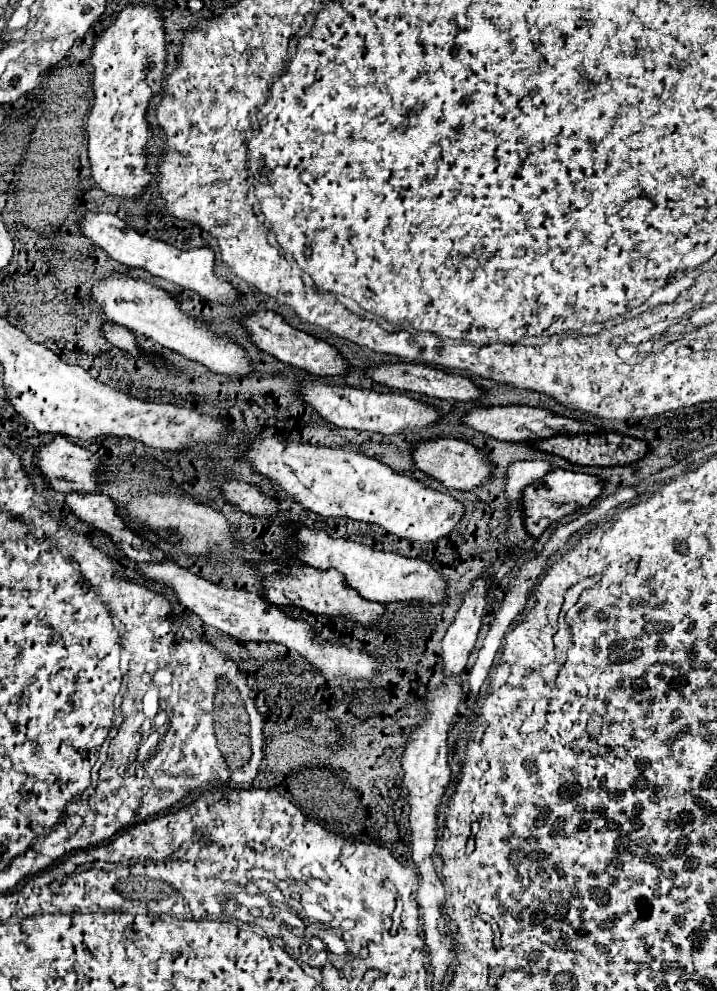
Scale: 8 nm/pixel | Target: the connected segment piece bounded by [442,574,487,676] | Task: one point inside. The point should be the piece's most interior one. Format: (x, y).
(461, 636)

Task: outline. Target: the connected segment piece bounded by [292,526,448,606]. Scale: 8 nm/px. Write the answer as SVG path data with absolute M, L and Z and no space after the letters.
M302 526L292 538L302 544L302 550L294 550L294 556L318 570L338 570L350 588L354 588L362 598L376 602L424 602L430 606L446 604L446 580L440 576L434 566L420 558L406 558L394 552L378 552L364 544L348 542L344 538L332 538L324 530L310 530Z

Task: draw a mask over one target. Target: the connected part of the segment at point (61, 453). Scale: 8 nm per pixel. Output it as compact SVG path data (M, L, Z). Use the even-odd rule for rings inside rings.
M54 436L50 442L42 444L36 450L36 470L40 472L46 486L54 492L62 492L62 494L68 494L68 492L80 492L80 494L96 492L94 470L98 466L100 466L100 454L92 454L92 452L80 448L78 444L70 442L66 436Z

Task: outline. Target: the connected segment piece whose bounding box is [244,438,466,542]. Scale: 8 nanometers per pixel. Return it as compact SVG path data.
M262 438L252 444L244 456L256 472L276 480L280 488L294 496L304 508L320 516L348 516L362 522L372 522L398 538L414 542L438 542L460 524L466 514L462 502L454 496L432 490L416 478L394 472L390 466L368 458L360 452L310 446L302 442L282 442Z

